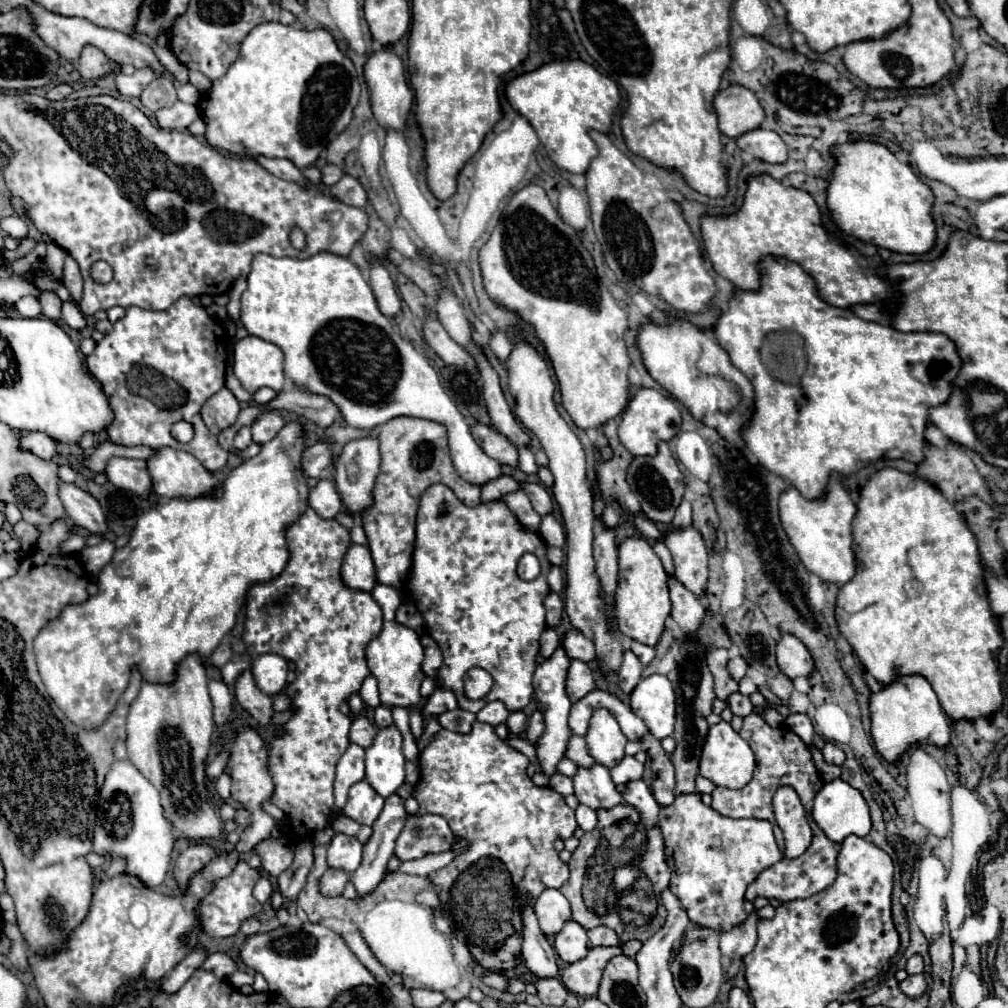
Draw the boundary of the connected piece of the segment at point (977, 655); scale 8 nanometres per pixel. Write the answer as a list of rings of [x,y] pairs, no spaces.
[[[885,467],[877,473],[873,473],[867,479],[867,483],[863,485],[863,489],[859,491],[857,513],[855,513],[855,519],[853,519],[853,553],[855,553],[855,575],[853,575],[851,581],[847,581],[845,585],[839,587],[837,605],[835,605],[835,621],[837,621],[841,635],[851,643],[851,647],[853,647],[855,655],[859,657],[859,661],[863,663],[863,667],[881,685],[891,683],[897,675],[911,675],[911,673],[925,675],[925,679],[931,683],[933,691],[937,693],[941,707],[945,709],[945,713],[951,719],[975,719],[979,715],[991,717],[995,711],[999,711],[1001,703],[1003,703],[1001,677],[999,677],[999,669],[997,669],[997,661],[995,661],[995,653],[1003,645],[999,621],[995,619],[995,615],[989,609],[987,589],[985,589],[985,583],[983,583],[983,567],[981,567],[975,537],[969,531],[963,515],[955,511],[955,507],[943,497],[943,493],[935,485],[927,483],[925,479],[903,473],[899,469],[893,469],[893,467]]]

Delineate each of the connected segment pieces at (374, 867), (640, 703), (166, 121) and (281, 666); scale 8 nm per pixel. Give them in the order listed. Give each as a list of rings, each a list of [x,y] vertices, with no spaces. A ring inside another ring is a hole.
[[[391,795],[389,799],[385,799],[383,811],[377,823],[373,823],[373,837],[363,847],[363,863],[351,879],[357,895],[373,891],[383,879],[387,871],[387,861],[395,849],[395,839],[401,833],[405,819],[407,813],[403,807],[403,799],[399,795]]]
[[[665,675],[641,679],[631,693],[631,709],[657,739],[671,735],[675,723],[675,691],[671,681]]]
[[[177,101],[173,107],[155,111],[157,125],[163,129],[175,129],[175,131],[185,131],[187,125],[191,125],[197,117],[199,117],[197,107],[181,103],[181,101]]]
[[[273,653],[259,655],[251,665],[253,679],[255,679],[257,687],[261,691],[265,691],[265,695],[279,695],[285,689],[287,671],[289,671],[287,661]]]

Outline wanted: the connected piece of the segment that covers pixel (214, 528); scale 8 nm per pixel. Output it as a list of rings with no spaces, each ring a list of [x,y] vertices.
[[[287,423],[275,439],[271,439],[269,443],[261,445],[261,453],[243,461],[237,469],[233,469],[229,473],[229,477],[223,481],[223,497],[221,499],[211,499],[211,497],[197,497],[191,501],[183,501],[183,499],[171,499],[165,503],[155,505],[153,509],[145,511],[137,525],[135,531],[129,539],[129,543],[121,549],[115,551],[111,563],[107,563],[103,567],[103,571],[99,573],[99,581],[97,581],[97,595],[89,597],[83,603],[77,605],[67,605],[57,619],[49,621],[39,635],[35,637],[35,657],[37,657],[37,667],[39,667],[39,675],[45,683],[47,693],[53,697],[53,701],[57,703],[57,707],[61,711],[65,711],[67,719],[71,723],[75,723],[77,727],[85,729],[85,731],[95,731],[99,729],[107,717],[113,713],[113,709],[117,707],[119,697],[123,695],[123,691],[129,685],[131,673],[133,669],[137,669],[143,677],[143,681],[147,683],[173,683],[173,679],[177,679],[177,667],[181,665],[181,659],[189,657],[189,655],[197,655],[199,659],[209,659],[209,655],[215,651],[215,647],[221,643],[221,639],[233,629],[235,619],[237,619],[237,611],[245,601],[245,593],[247,587],[251,583],[259,583],[265,579],[273,579],[273,575],[279,575],[289,559],[287,553],[287,543],[285,543],[285,529],[307,509],[307,485],[305,479],[301,477],[301,467],[299,467],[299,459],[303,453],[305,445],[303,445],[303,425],[299,423]]]

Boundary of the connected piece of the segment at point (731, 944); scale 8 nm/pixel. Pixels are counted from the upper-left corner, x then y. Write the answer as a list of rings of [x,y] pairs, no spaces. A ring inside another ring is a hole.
[[[751,901],[745,903],[745,911],[751,913],[745,923],[733,927],[731,931],[721,933],[719,949],[721,949],[721,955],[729,961],[743,959],[745,955],[749,955],[753,951],[753,947],[757,943],[757,915],[753,913],[755,907]]]

